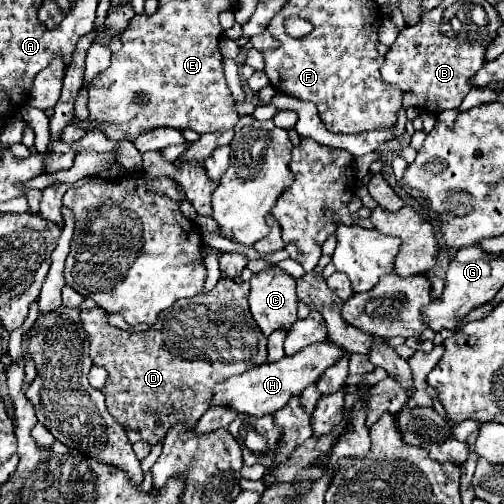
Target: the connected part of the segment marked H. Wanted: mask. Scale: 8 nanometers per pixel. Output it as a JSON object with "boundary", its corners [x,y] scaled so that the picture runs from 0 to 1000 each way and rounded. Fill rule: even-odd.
{"boundary":[[[635,677],[603,688],[603,696],[591,696],[587,704],[571,708],[563,704],[556,716],[544,720],[524,720],[512,728],[500,728],[484,736],[480,744],[468,744],[437,764],[429,764],[421,804],[460,804],[472,819],[492,819],[520,827],[528,819],[548,819],[560,812],[583,784],[595,784],[607,768],[623,764],[651,728],[667,724],[683,704],[690,704],[687,692],[671,688],[659,677]]]}

